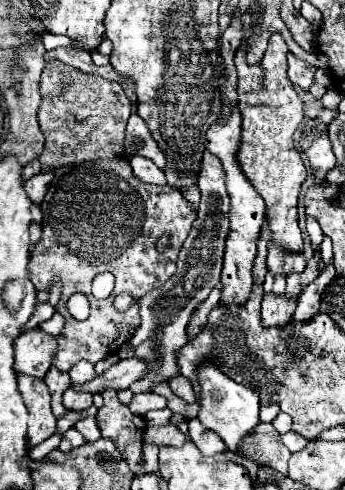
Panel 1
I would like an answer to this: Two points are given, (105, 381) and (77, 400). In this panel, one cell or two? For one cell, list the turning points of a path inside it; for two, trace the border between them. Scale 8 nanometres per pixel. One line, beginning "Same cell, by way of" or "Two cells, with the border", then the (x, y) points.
Two cells, with the border (75, 386), (76, 389), (81, 389), (85, 392), (90, 392), (90, 395), (93, 395)

